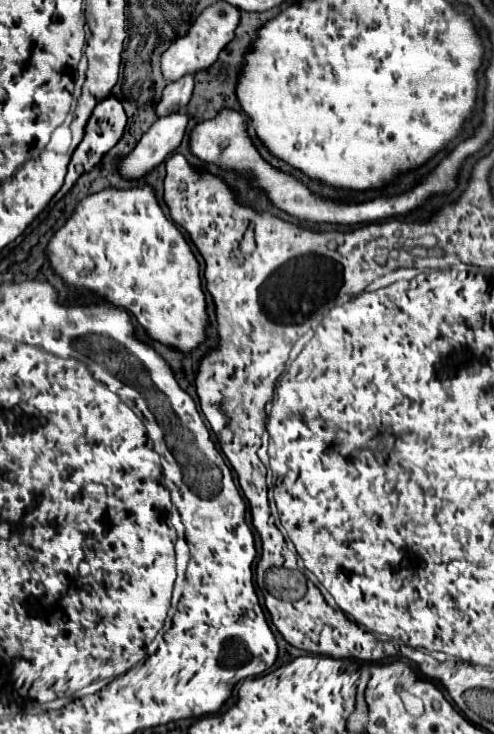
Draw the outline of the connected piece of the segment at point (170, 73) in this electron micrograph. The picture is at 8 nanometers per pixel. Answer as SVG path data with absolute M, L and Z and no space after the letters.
M215 2L207 10L203 10L191 24L191 30L187 30L183 38L177 38L161 56L161 72L167 84L177 82L187 74L207 70L211 64L215 64L219 52L233 40L233 32L237 24L239 24L239 10L229 6L227 2Z

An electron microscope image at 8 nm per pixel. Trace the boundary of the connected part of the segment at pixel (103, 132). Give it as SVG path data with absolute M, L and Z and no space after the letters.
M115 96L103 98L95 106L87 122L85 136L73 152L69 170L81 170L81 174L91 172L91 168L101 160L101 156L119 142L125 130L125 122L127 116L121 102Z

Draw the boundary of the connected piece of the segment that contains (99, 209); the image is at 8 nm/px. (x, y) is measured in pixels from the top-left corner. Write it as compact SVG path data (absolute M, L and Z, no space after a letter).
M149 184L129 190L107 188L85 198L61 230L51 238L47 256L51 268L71 286L93 290L103 300L127 310L147 330L147 334L163 344L175 346L179 352L193 350L205 340L207 312L205 294L199 278L199 264L177 226L167 218Z

